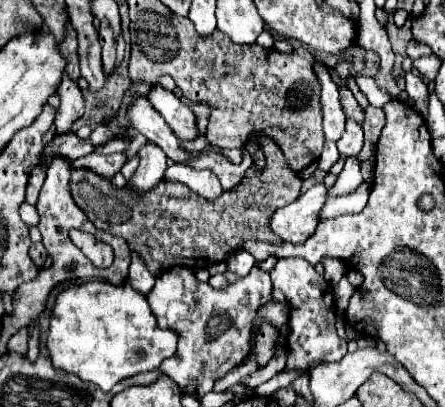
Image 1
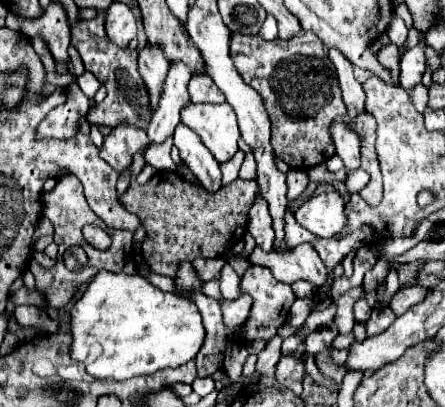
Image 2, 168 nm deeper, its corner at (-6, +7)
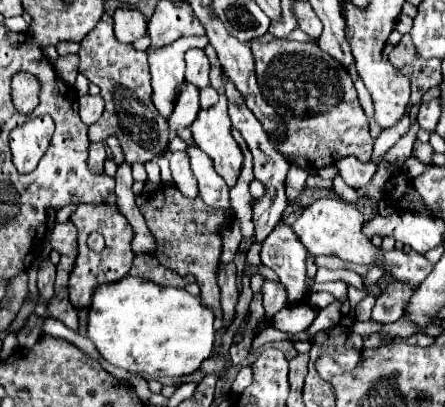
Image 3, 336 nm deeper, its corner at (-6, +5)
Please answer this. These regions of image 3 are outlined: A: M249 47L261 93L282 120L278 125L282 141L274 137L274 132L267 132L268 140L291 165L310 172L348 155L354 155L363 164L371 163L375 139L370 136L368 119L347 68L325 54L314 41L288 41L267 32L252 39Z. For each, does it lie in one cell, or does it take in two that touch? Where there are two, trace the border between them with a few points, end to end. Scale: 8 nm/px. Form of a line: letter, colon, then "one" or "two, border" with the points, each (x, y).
A: one

